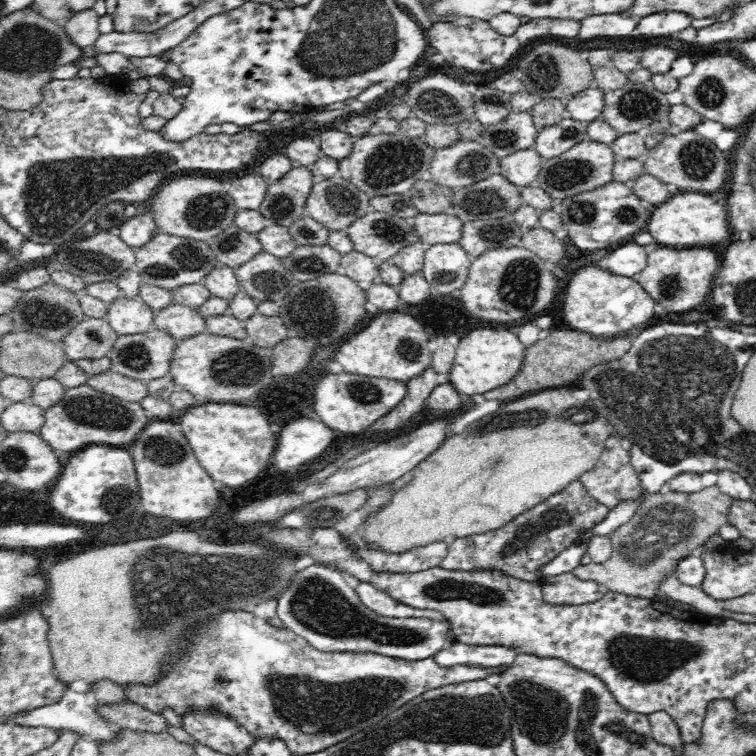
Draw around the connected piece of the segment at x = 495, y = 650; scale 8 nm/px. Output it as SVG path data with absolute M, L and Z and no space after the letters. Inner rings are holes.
M456 642L446 645L433 657L438 665L451 667L456 665L478 665L480 667L494 668L510 665L514 662L518 651L508 646L480 646Z

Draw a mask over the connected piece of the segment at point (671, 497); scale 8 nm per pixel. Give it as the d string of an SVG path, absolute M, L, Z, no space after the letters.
M717 485L703 488L698 492L674 492L667 494L654 493L648 495L642 502L636 514L621 527L618 527L609 535L614 543L614 550L610 558L603 563L589 563L578 565L573 570L580 580L593 580L598 584L603 584L608 591L628 595L630 597L640 597L644 599L658 600L662 592L659 584L663 576L675 570L675 564L692 550L705 544L710 537L718 534L721 526L727 525L729 508L734 499L724 494Z

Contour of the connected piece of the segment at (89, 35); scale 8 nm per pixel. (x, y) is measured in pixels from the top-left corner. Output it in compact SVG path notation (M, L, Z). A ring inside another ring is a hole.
M94 9L82 10L68 19L63 28L68 33L71 41L80 49L90 49L94 47L96 38L100 36L98 14Z

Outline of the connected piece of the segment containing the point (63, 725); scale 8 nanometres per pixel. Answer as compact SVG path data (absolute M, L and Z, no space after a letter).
M67 689L63 698L56 704L48 704L48 706L42 706L42 708L36 708L36 710L28 710L28 712L16 712L8 724L12 725L24 725L29 727L48 727L56 730L62 730L63 732L78 734L80 737L89 737L96 741L113 741L119 730L112 730L108 723L96 712L95 706L92 706L90 702L90 694L88 692L75 692L71 689Z

